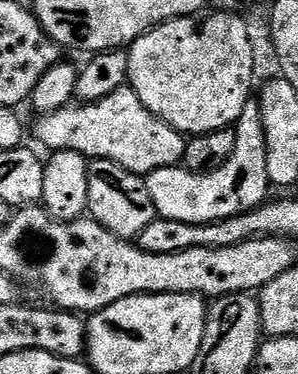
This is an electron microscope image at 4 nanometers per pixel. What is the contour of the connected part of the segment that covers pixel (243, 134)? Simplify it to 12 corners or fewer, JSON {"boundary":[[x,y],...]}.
{"boundary":[[257,101],[239,116],[234,155],[216,172],[145,175],[155,215],[212,224],[267,201]]}

